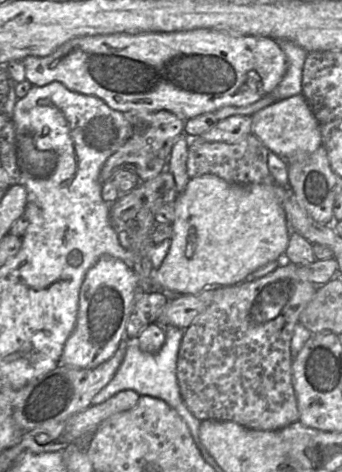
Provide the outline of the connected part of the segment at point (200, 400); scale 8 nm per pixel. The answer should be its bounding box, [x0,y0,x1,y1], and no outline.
[177,259,318,430]

